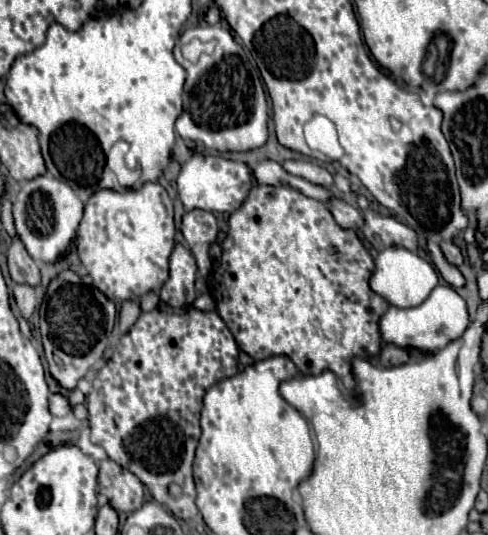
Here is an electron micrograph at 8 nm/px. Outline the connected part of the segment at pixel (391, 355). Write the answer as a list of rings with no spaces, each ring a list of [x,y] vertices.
[[[383,345],[381,347],[381,353],[379,353],[379,363],[383,367],[389,367],[389,365],[403,365],[409,361],[409,353],[401,347],[395,347],[395,345]]]

